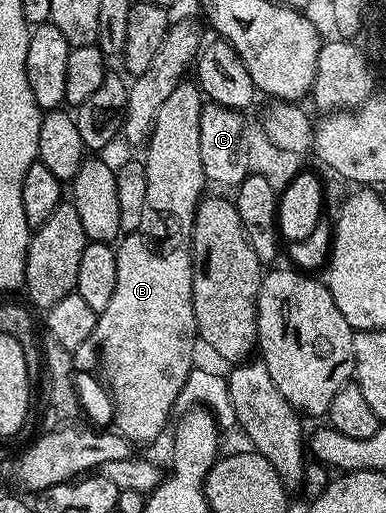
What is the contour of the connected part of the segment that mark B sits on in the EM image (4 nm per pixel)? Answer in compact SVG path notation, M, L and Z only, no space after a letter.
M186 79L182 81L179 87L175 87L175 91L171 91L163 107L159 107L159 115L153 124L153 135L147 142L146 151L143 154L145 162L145 170L147 171L147 209L143 215L143 223L141 228L125 233L120 238L117 250L117 274L115 275L115 292L111 295L111 303L107 303L107 307L99 314L97 318L97 326L93 332L96 340L101 340L101 357L109 364L109 381L108 388L111 390L112 401L114 405L114 417L116 432L126 437L134 446L145 445L148 441L153 441L161 432L170 424L171 418L174 416L177 396L183 389L183 385L187 382L188 375L195 368L193 362L193 352L199 346L199 338L197 336L197 324L195 323L195 311L193 310L193 216L197 210L197 204L206 192L207 178L203 171L203 155L199 155L199 115L201 114L201 106L203 104L203 94L192 80Z

